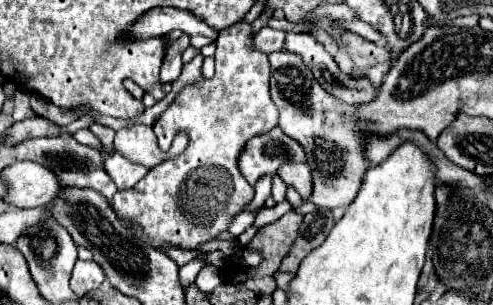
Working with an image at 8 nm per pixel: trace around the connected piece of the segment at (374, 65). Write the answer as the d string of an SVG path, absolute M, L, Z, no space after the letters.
M314 22L312 36L326 46L342 72L350 76L368 76L376 88L382 86L382 78L390 70L390 52L386 48L378 48L356 34L336 30L332 22Z

